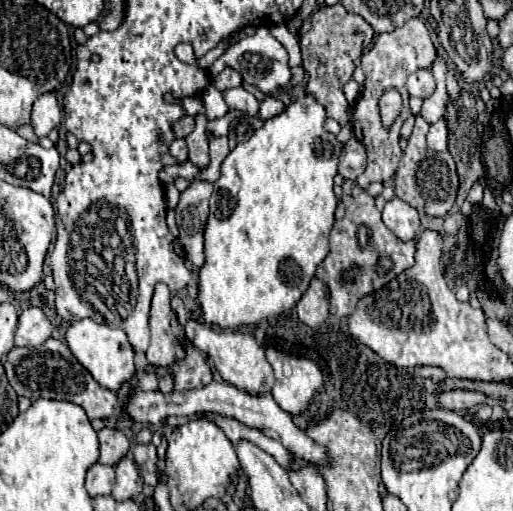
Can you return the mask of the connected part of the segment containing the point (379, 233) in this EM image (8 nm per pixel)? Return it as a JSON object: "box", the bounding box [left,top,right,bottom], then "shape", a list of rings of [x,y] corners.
{"box":[316,181,416,317],"shape":[[[344,181],[342,183],[342,205],[346,207],[346,215],[334,223],[332,231],[330,231],[330,253],[328,257],[318,265],[316,277],[322,279],[328,285],[330,291],[330,315],[334,317],[348,317],[352,315],[352,311],[356,309],[356,303],[364,297],[370,295],[372,291],[382,289],[382,283],[388,283],[390,279],[394,279],[396,275],[404,273],[406,269],[410,269],[414,265],[414,251],[416,251],[416,241],[408,241],[402,243],[384,223],[380,217],[380,211],[374,205],[374,199],[364,191],[358,189],[352,181]]]}

